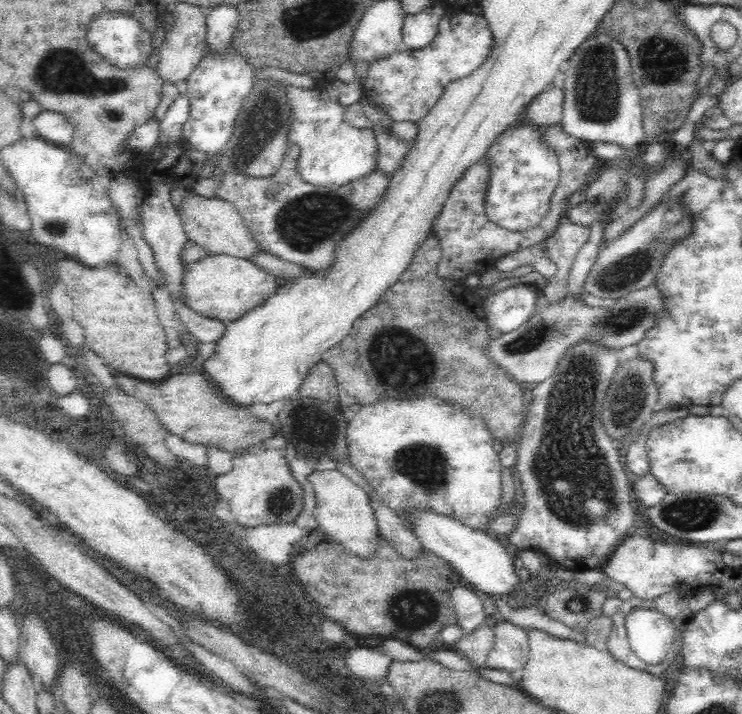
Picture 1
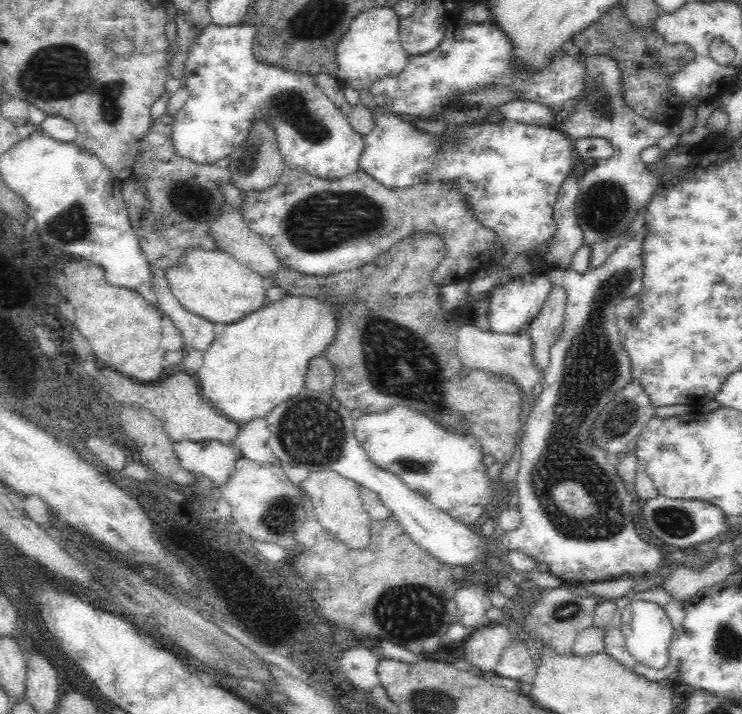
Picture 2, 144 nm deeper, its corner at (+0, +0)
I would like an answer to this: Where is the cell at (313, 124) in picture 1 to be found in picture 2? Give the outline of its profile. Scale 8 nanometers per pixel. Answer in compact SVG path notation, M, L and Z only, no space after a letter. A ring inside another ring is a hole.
M208 26L192 44L192 54L186 66L186 90L188 102L174 118L174 146L178 156L184 156L198 164L224 164L226 156L232 154L246 138L248 126L252 118L268 118L272 120L278 142L280 154L286 164L294 164L302 168L306 174L324 180L344 180L352 174L362 172L360 162L366 152L366 142L360 132L356 132L344 118L342 110L324 96L324 92L316 86L316 80L310 76L292 74L284 68L262 64L254 58L252 50L252 36L254 30L250 26L234 26L234 28L218 28Z

